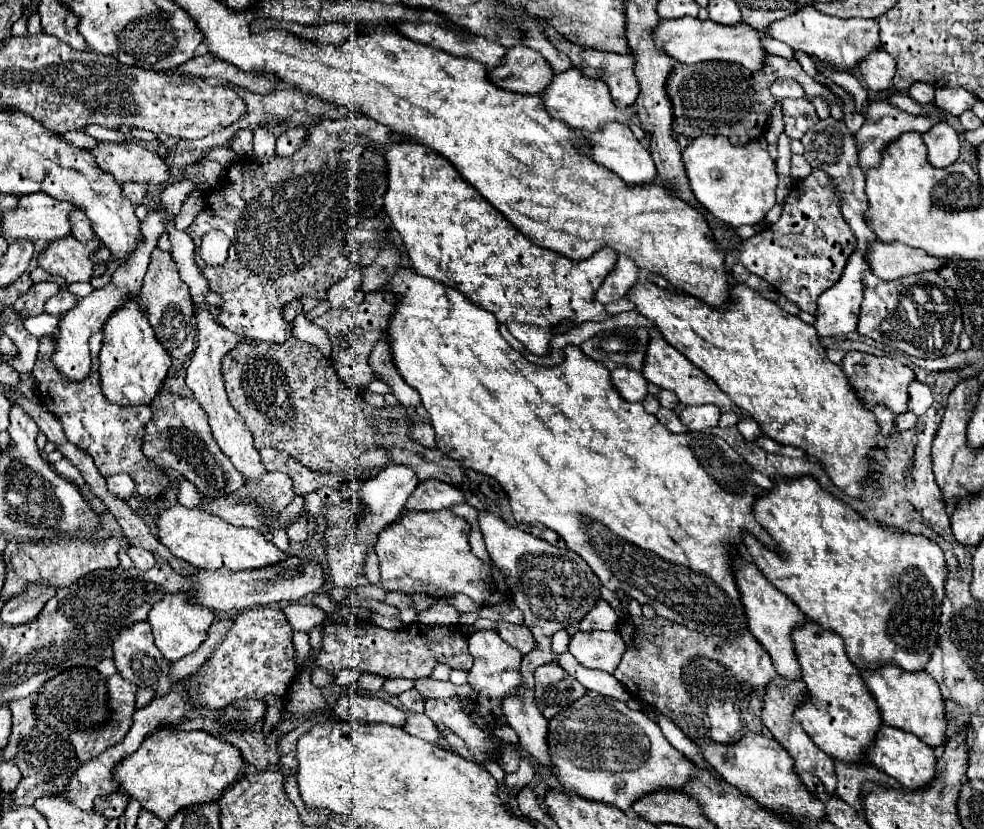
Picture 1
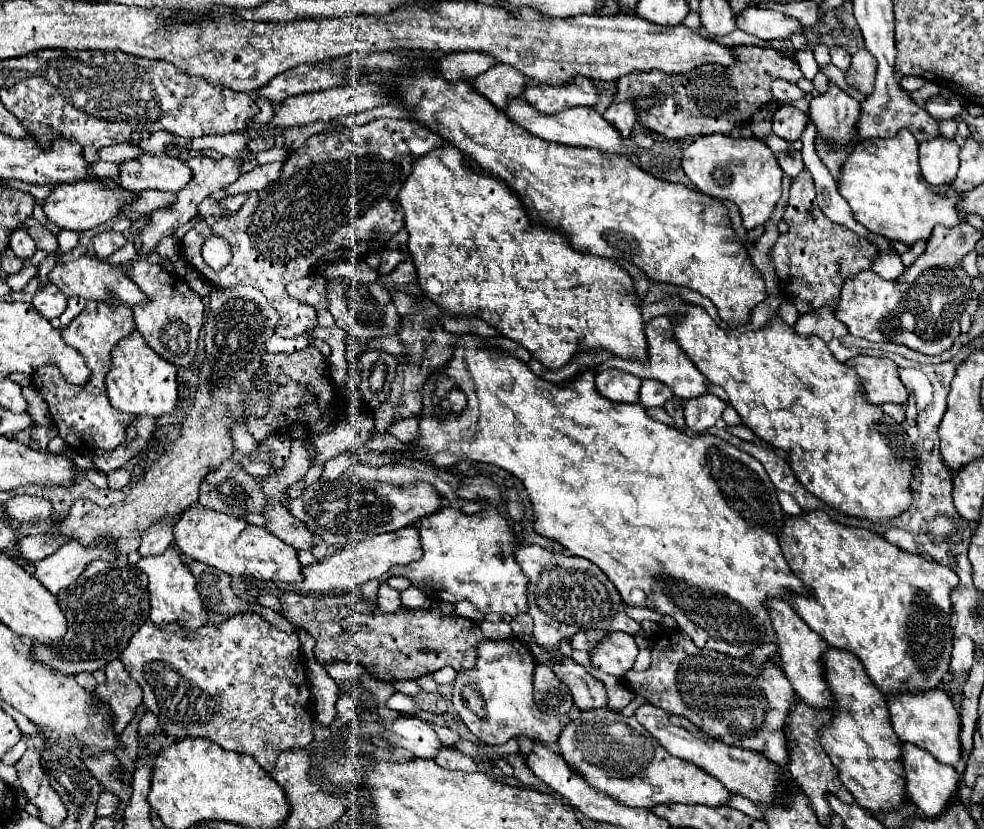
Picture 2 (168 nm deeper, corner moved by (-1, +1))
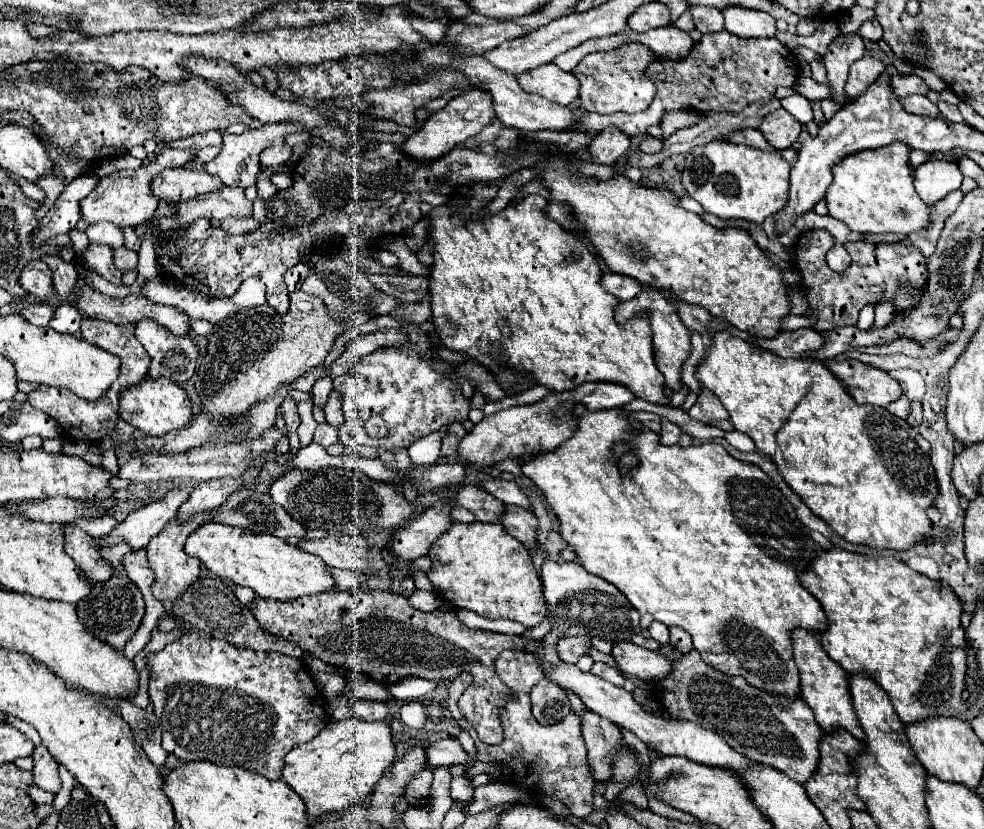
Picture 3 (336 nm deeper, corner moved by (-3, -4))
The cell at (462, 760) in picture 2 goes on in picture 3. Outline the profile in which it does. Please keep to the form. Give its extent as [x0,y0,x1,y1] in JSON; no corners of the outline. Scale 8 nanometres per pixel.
[451,776,473,802]

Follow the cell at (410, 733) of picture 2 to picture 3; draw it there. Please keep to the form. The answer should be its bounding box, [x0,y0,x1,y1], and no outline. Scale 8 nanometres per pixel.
[425,738,467,770]

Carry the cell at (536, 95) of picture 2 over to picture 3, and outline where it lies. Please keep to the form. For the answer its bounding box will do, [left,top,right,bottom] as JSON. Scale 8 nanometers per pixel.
[517,64,579,106]

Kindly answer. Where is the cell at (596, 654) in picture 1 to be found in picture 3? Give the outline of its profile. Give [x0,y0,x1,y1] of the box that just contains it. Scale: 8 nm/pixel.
[611,642,671,680]

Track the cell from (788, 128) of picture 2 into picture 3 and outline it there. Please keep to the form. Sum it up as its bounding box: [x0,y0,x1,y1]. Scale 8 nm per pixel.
[759,108,801,150]

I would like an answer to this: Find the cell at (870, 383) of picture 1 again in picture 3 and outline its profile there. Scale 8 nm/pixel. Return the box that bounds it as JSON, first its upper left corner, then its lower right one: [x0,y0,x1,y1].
[827,360,903,408]

